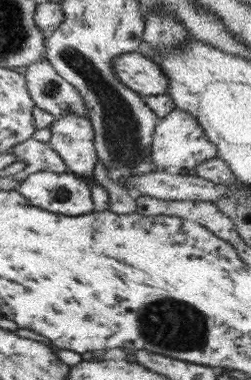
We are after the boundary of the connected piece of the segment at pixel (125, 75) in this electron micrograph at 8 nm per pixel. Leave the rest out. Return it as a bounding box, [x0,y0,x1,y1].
[111,50,167,96]

